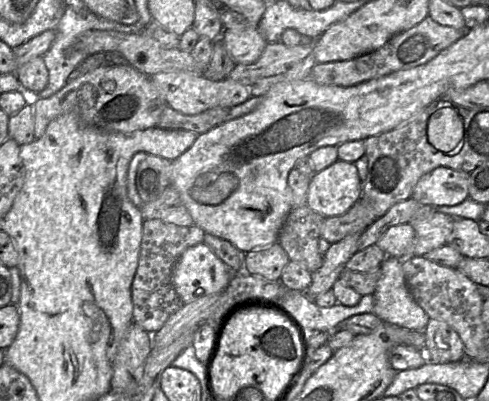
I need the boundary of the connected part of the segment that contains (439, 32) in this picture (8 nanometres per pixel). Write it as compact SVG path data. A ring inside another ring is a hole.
M426 17L411 29L392 37L381 48L347 61L317 63L308 79L320 85L350 87L390 73L423 65L459 40L465 31L443 26Z

